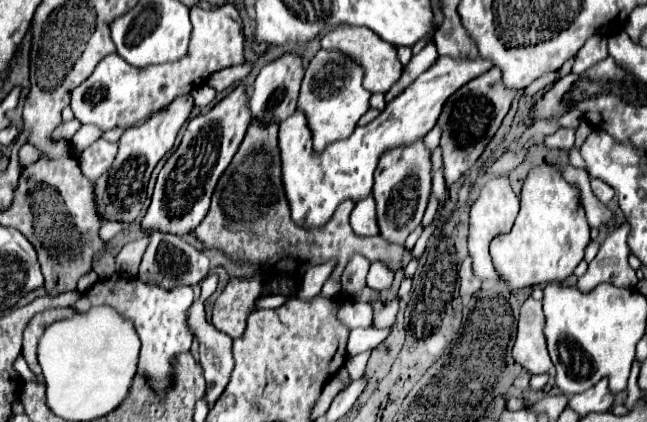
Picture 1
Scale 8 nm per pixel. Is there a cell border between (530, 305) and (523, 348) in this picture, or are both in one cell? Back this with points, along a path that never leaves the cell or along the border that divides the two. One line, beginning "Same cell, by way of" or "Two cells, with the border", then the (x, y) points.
Same cell, by way of (523, 327)

